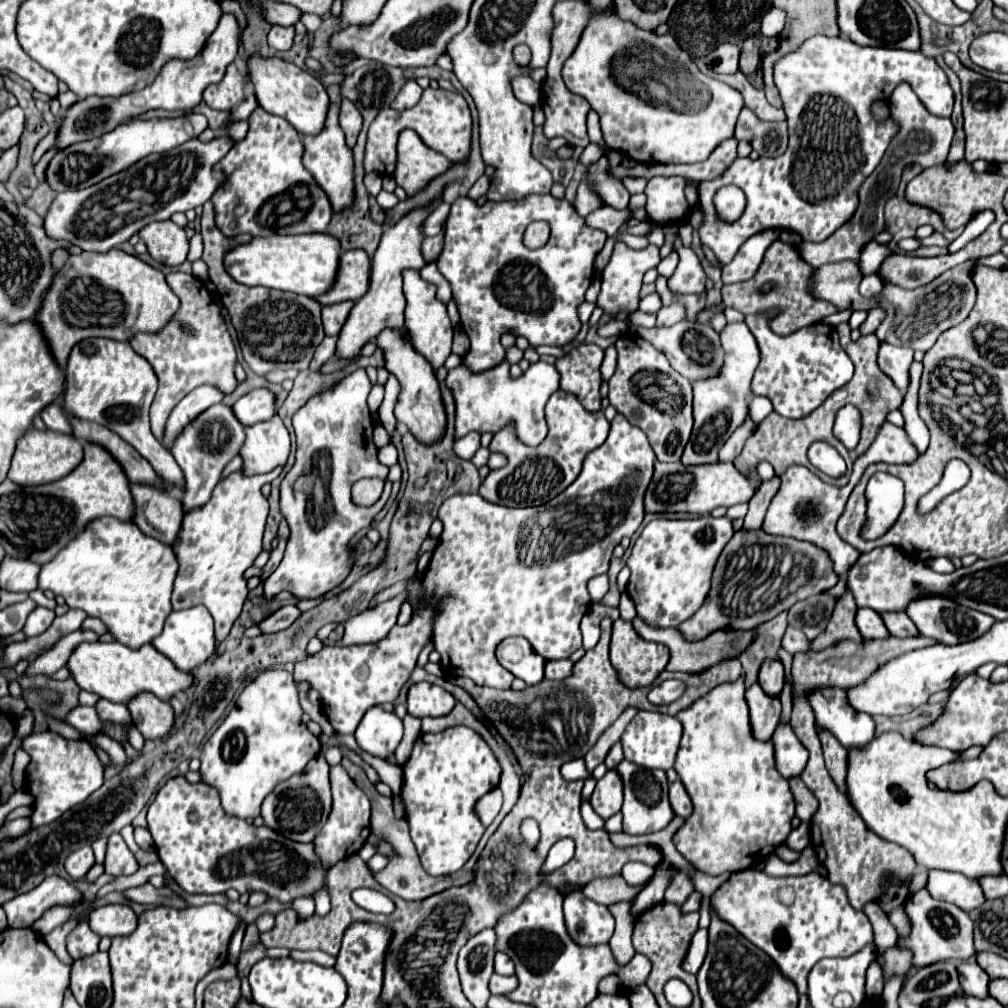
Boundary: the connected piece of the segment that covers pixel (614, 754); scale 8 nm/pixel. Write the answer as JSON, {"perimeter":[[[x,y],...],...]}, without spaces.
{"perimeter":[[[616,742],[616,744],[610,748],[610,754],[606,756],[604,764],[606,764],[606,768],[610,770],[610,768],[614,768],[622,758],[624,758],[624,754],[622,754],[622,744],[620,744],[620,742]]]}

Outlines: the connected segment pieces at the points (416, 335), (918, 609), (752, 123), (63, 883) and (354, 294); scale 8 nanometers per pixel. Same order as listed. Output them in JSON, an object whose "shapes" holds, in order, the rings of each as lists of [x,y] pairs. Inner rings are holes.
{"shapes":[[[[404,270],[404,298],[406,298],[406,310],[404,310],[404,326],[412,334],[414,348],[432,364],[432,368],[444,366],[446,358],[450,356],[452,348],[452,326],[446,312],[446,304],[436,298],[436,286],[422,280],[418,270]]],[[[930,594],[930,598],[916,598],[914,602],[910,602],[910,606],[906,606],[906,614],[910,620],[914,620],[918,632],[922,636],[930,636],[942,644],[962,644],[968,640],[974,640],[978,636],[982,636],[984,632],[990,630],[990,626],[996,622],[992,616],[970,610],[950,598],[942,598],[938,594]]],[[[742,108],[734,136],[748,140],[760,156],[780,156],[788,144],[786,124],[762,124],[748,108]]],[[[54,876],[46,878],[42,886],[20,894],[4,904],[10,928],[30,928],[42,914],[54,906],[76,906],[82,902],[82,892],[68,880]]],[[[348,250],[340,254],[338,264],[338,278],[334,280],[334,286],[322,296],[316,296],[314,300],[320,306],[352,300],[356,302],[366,294],[370,282],[370,258],[364,250]]]]}

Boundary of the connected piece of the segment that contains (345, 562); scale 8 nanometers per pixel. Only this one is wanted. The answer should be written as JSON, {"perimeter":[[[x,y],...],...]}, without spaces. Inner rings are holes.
{"perimeter":[[[356,370],[354,382],[340,382],[336,388],[332,388],[324,396],[310,398],[308,404],[302,406],[292,418],[294,432],[296,432],[296,444],[298,444],[296,462],[280,486],[280,508],[282,508],[284,518],[290,524],[290,538],[288,538],[284,560],[280,562],[276,572],[264,580],[266,600],[272,600],[282,590],[288,590],[296,598],[320,598],[328,594],[330,590],[334,590],[338,584],[342,584],[352,568],[352,558],[350,558],[350,548],[348,548],[350,538],[356,532],[370,526],[370,522],[384,508],[390,496],[392,482],[388,480],[388,466],[382,466],[378,462],[378,456],[376,456],[378,450],[372,442],[374,424],[372,424],[372,416],[366,404],[370,390],[372,390],[372,384],[366,376],[366,370]],[[368,476],[382,478],[386,484],[384,484],[384,492],[380,500],[370,508],[362,508],[362,506],[352,504],[350,488],[356,480],[368,478]]]}

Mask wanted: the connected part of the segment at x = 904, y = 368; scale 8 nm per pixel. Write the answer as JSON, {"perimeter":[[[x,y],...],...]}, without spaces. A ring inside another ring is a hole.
{"perimeter":[[[882,342],[880,350],[878,350],[878,366],[880,370],[892,378],[894,386],[900,392],[906,392],[908,386],[908,368],[912,364],[912,354],[914,350],[910,348],[900,348],[900,346],[892,346]]]}

